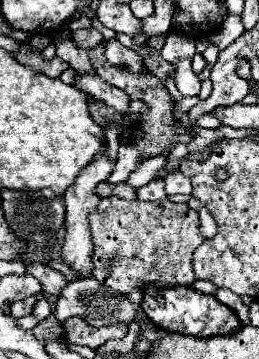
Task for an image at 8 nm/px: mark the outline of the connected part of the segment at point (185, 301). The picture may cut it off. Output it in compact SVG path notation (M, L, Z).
M145 285L143 287L143 301L141 301L143 313L161 329L181 333L181 335L193 335L193 337L213 337L213 335L229 335L241 329L239 319L231 309L223 307L213 295L205 295L195 291L193 287L157 287L157 285Z

